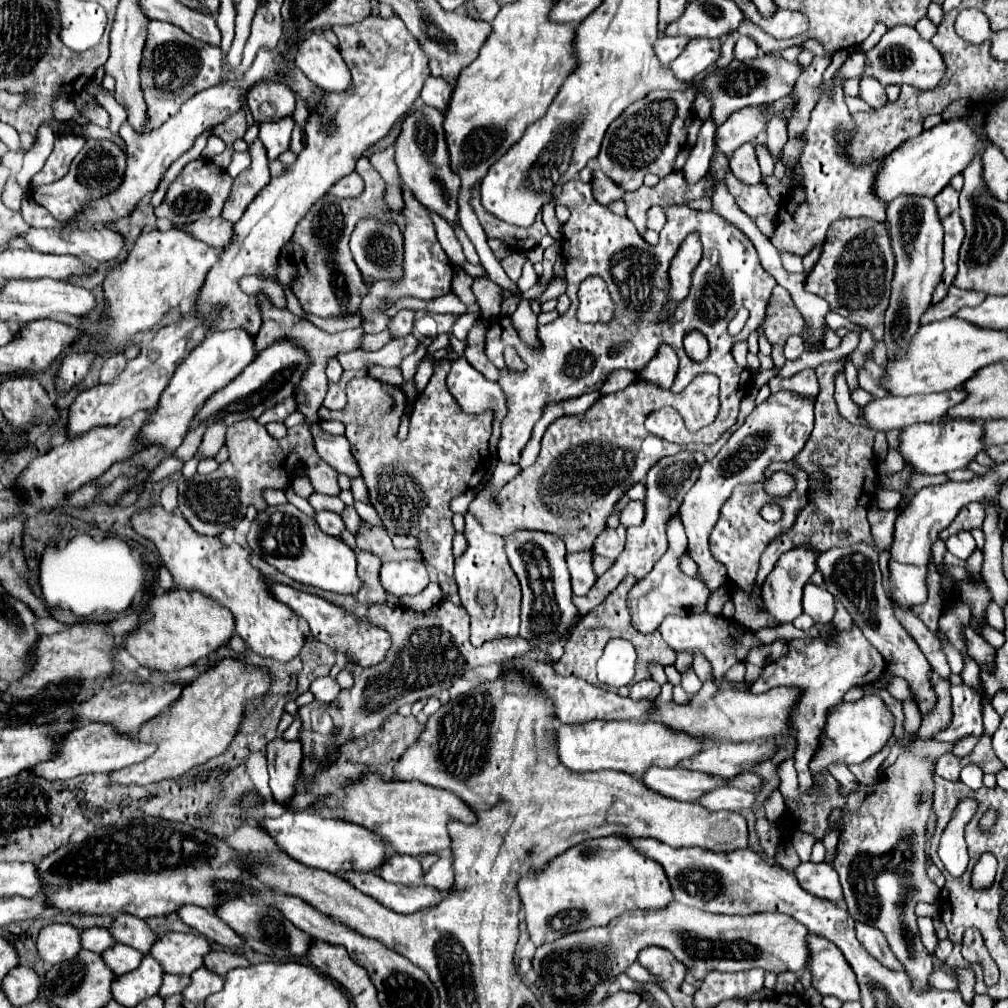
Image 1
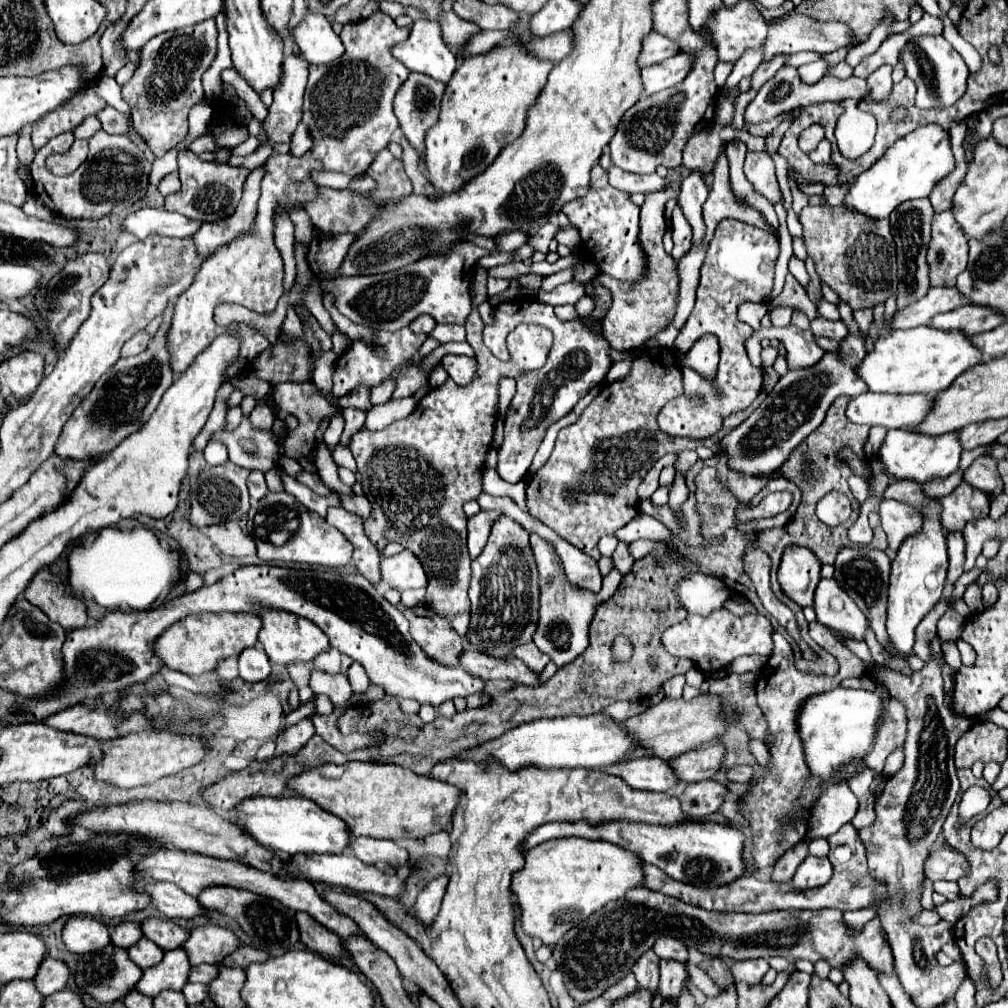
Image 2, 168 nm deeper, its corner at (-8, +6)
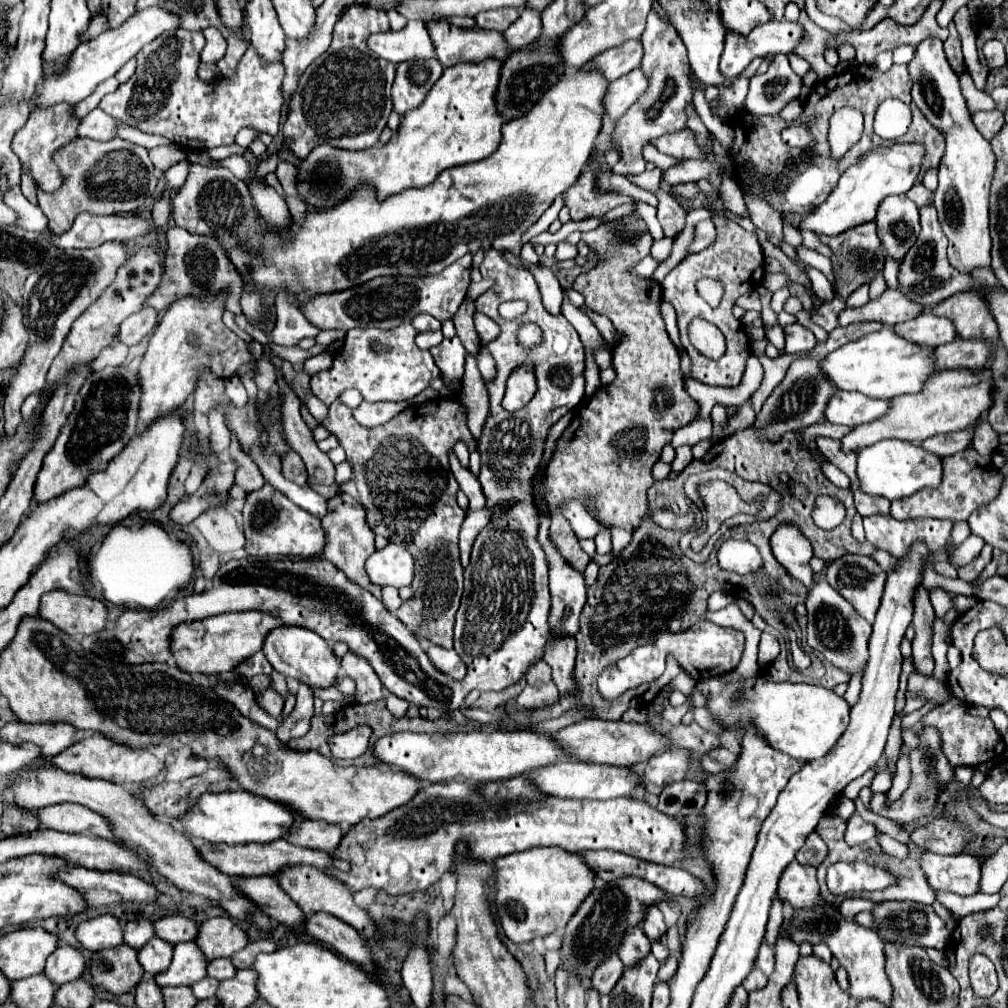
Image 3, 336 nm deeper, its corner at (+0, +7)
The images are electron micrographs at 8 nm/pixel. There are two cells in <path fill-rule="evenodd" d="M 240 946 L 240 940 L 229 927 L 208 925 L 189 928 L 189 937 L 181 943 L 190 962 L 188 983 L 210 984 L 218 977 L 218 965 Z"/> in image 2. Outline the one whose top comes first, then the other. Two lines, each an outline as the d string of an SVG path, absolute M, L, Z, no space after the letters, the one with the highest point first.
M208 925L189 928L189 937L181 943L190 967L200 964L222 965L225 957L240 946L240 940L229 927Z
M200 964L190 967L188 983L210 984L215 977L218 977L218 965Z

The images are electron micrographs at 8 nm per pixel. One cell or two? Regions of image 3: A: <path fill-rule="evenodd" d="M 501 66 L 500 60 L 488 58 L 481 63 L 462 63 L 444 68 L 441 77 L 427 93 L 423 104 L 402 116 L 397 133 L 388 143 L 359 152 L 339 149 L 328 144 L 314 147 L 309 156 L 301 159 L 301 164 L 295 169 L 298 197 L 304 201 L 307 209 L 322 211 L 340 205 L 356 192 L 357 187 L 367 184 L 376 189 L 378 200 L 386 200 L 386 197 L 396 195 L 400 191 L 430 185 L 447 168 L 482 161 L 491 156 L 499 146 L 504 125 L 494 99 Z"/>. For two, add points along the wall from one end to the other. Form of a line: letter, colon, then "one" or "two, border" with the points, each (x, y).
A: one

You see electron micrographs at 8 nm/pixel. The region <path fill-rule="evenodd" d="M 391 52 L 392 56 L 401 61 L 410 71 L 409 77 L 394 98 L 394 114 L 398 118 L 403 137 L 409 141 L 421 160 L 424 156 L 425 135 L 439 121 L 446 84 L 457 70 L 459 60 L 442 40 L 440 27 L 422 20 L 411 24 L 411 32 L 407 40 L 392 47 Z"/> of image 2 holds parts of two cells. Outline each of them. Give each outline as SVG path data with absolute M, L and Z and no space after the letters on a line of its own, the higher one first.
M429 21L411 24L407 40L392 47L391 52L410 72L426 74L443 85L449 83L459 63L442 40L440 27Z
M410 72L401 89L397 91L394 98L394 114L398 118L400 130L403 137L409 141L410 146L417 152L420 160L424 156L425 135L437 121L439 121L441 111L441 101L445 95L446 85L436 81L431 76Z

